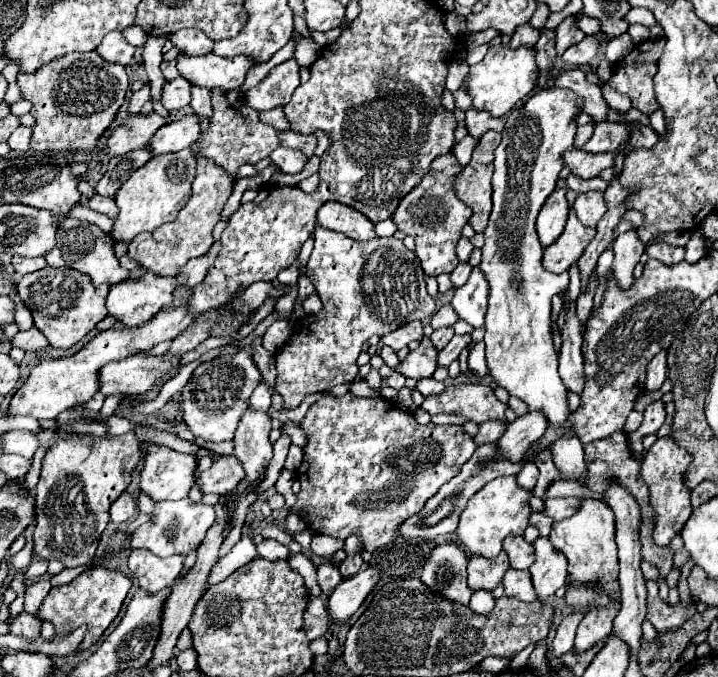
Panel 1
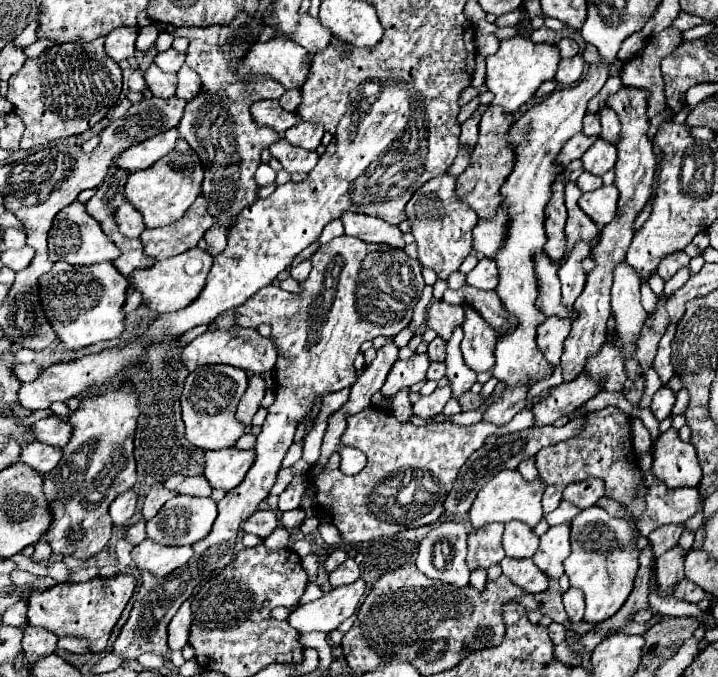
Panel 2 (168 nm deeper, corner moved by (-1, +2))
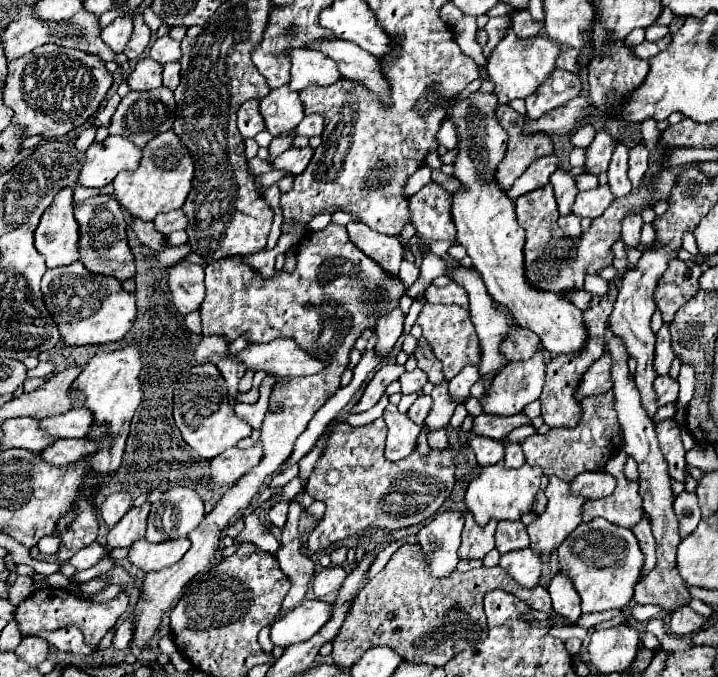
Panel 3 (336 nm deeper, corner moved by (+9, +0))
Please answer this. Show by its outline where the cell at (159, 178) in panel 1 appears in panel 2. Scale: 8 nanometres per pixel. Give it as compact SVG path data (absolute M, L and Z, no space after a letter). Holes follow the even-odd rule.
M178 140L176 148L166 154L166 158L160 158L146 170L130 172L128 182L126 182L126 200L132 202L140 214L144 216L146 228L158 228L172 224L184 216L184 212L192 206L192 202L200 194L204 170L200 164L198 154L188 146L186 140Z

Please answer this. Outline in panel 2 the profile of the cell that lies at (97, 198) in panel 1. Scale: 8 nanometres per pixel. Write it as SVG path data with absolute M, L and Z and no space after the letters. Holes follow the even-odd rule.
M126 202L122 208L118 208L116 218L118 218L120 232L124 236L128 236L128 238L138 238L146 230L144 220L142 220L142 214L130 202Z

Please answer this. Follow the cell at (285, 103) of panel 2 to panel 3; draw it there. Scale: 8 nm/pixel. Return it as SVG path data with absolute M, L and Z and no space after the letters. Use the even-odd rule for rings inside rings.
M280 86L260 100L260 114L264 116L266 130L272 136L278 136L296 128L296 124L304 118L304 108L296 92L288 86Z

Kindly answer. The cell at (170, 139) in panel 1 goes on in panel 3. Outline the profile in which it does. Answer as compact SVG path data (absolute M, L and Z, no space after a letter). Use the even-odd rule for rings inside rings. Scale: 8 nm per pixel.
M108 136L104 142L94 142L86 150L86 162L80 170L78 184L102 188L110 184L118 172L136 170L142 160L142 148L124 140L124 136Z

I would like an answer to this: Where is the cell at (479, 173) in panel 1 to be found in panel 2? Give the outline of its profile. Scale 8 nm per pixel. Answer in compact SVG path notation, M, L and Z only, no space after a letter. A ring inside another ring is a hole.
M488 106L480 120L480 138L478 138L476 150L472 152L470 164L456 178L458 198L462 202L466 202L470 208L474 208L474 212L480 218L490 218L490 214L494 214L496 206L502 202L500 188L514 168L516 154L514 154L514 148L510 146L510 142L506 140L506 134L508 134L510 126L514 124L514 120L516 120L516 116L510 114L510 118L508 118L508 112L504 112L500 106Z

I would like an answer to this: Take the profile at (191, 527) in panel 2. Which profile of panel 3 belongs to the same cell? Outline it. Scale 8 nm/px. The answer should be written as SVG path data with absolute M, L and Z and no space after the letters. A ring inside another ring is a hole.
M176 486L152 504L146 528L148 542L166 542L188 536L204 518L204 504L192 488Z

